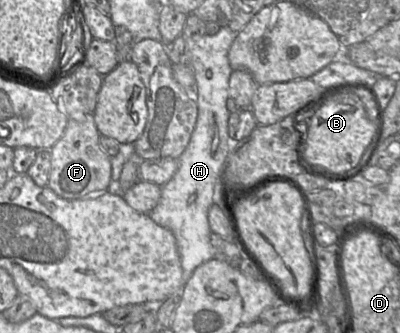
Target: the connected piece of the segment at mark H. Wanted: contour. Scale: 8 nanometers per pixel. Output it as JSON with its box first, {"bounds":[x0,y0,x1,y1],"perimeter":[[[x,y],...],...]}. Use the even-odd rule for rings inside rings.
{"bounds":[148,26,236,285],"perimeter":[[[228,26],[221,27],[215,35],[203,35],[190,51],[185,47],[185,61],[191,67],[196,83],[196,124],[186,149],[178,158],[176,173],[162,186],[159,203],[148,213],[155,223],[174,234],[184,285],[198,266],[214,258],[208,211],[216,202],[221,172],[233,151],[233,141],[228,134],[230,112],[226,101],[229,98],[229,78],[233,71],[228,51],[236,34]]]}

